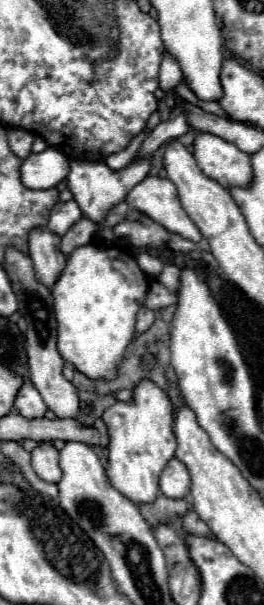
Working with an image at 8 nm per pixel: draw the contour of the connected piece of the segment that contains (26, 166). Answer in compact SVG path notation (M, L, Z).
M47 148L39 154L29 154L21 164L21 180L27 188L47 190L55 188L61 180L67 178L69 158L63 156L57 148Z

